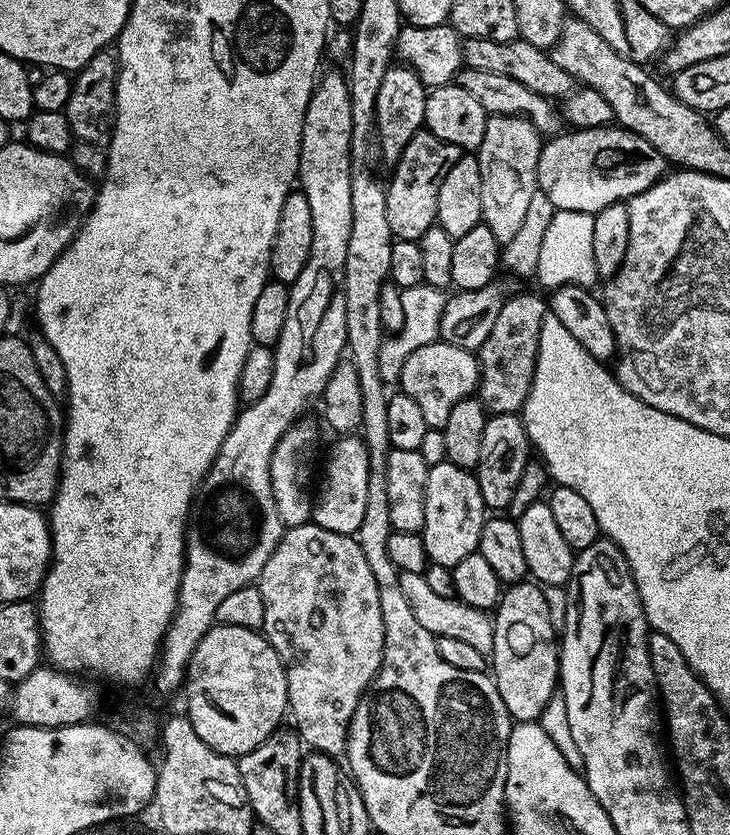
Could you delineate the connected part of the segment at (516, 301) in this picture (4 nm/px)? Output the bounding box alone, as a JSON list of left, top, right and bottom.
[478,291,546,413]

